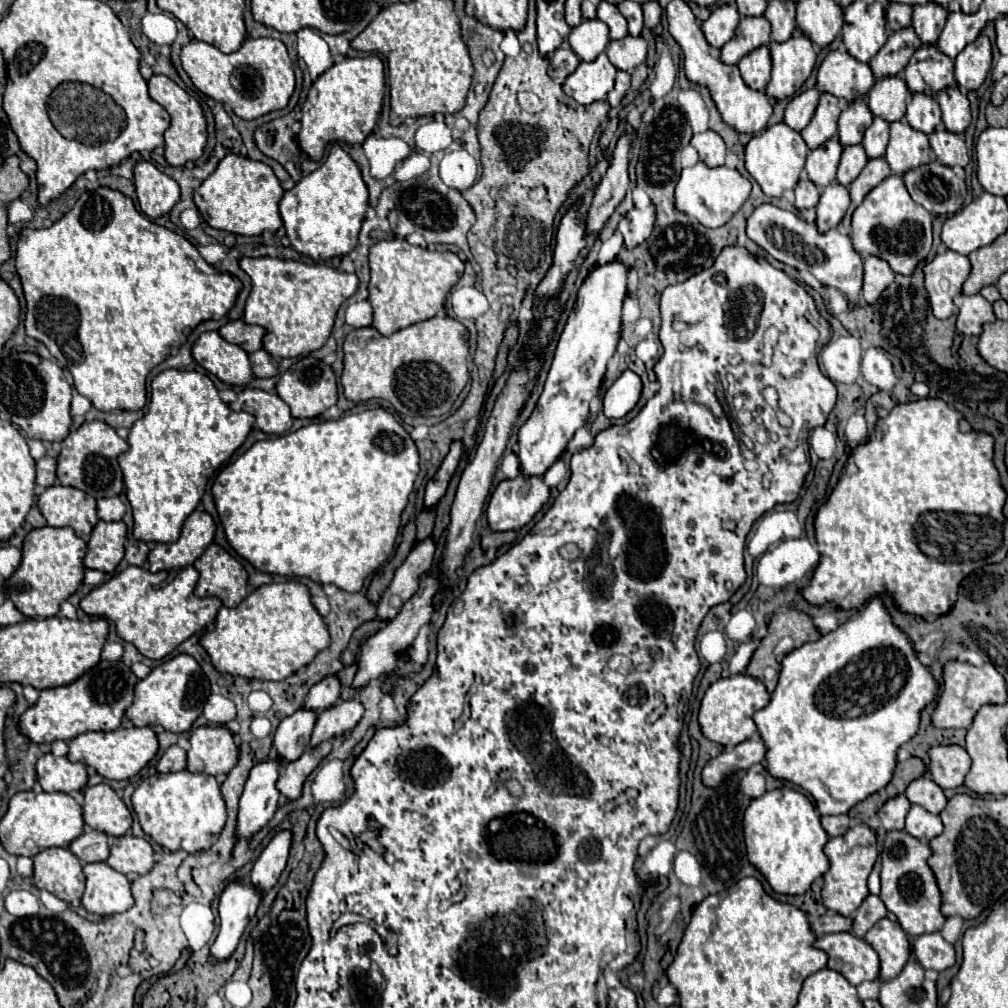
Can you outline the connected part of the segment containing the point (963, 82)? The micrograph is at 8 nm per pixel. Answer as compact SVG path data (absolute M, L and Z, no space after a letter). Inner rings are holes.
M982 34L972 44L968 44L954 60L954 76L958 86L964 92L978 90L990 72L990 64L992 64L990 40Z

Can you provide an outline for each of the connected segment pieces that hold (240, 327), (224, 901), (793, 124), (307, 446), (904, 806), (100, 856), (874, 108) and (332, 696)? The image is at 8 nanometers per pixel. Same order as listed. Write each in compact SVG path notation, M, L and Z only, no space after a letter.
M234 320L234 322L228 322L220 328L220 336L224 340L228 340L232 344L238 344L248 354L262 348L264 334L266 334L266 330L262 326L250 326L244 320Z
M230 884L220 896L220 932L210 946L214 962L226 962L234 954L244 928L256 914L260 892L254 886Z
M816 88L806 90L806 92L802 92L802 94L796 94L796 96L790 100L788 108L786 108L784 122L786 122L792 130L796 130L796 132L804 130L804 128L810 124L814 112L816 112L818 100L820 100L820 94L818 94Z
M384 408L366 410L360 414L342 416L338 420L322 420L308 426L302 426L296 432L288 432L284 436L276 436L272 440L260 440L252 444L242 456L238 456L234 462L230 462L226 468L220 470L218 478L214 480L212 494L216 502L216 510L220 514L220 520L226 530L226 538L232 544L232 548L246 558L252 566L256 566L260 572L278 574L278 576L306 576L312 578L318 584L334 584L346 592L358 592L364 584L364 580L374 574L392 554L394 542L400 530L400 516L408 504L408 498L414 490L414 480L418 476L418 450L410 434L396 422L396 418L386 412Z
M904 794L888 800L878 810L878 816L880 816L884 830L904 830L904 818L906 818L908 810L910 810L910 802Z
M86 828L84 834L80 834L72 844L68 846L82 862L102 862L110 854L108 836L104 832Z
M900 76L878 80L874 88L868 92L868 108L872 116L888 120L890 124L904 118L908 100L910 92Z
M326 676L322 682L318 682L316 686L310 688L306 702L304 702L304 710L312 710L312 712L322 712L332 708L338 702L340 696L340 682L336 676Z

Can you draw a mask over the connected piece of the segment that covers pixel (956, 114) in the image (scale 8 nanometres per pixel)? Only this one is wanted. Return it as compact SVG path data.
M944 88L936 100L942 108L942 122L946 130L962 134L970 126L970 104L966 94L958 88Z

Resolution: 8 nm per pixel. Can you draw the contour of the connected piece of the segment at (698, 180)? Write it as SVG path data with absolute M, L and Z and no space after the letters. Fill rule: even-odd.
M698 162L696 166L682 170L680 182L676 184L674 192L674 206L684 214L694 216L706 228L720 228L742 208L748 196L750 196L750 182L744 176L740 176L738 170L726 166L708 168L706 164Z

